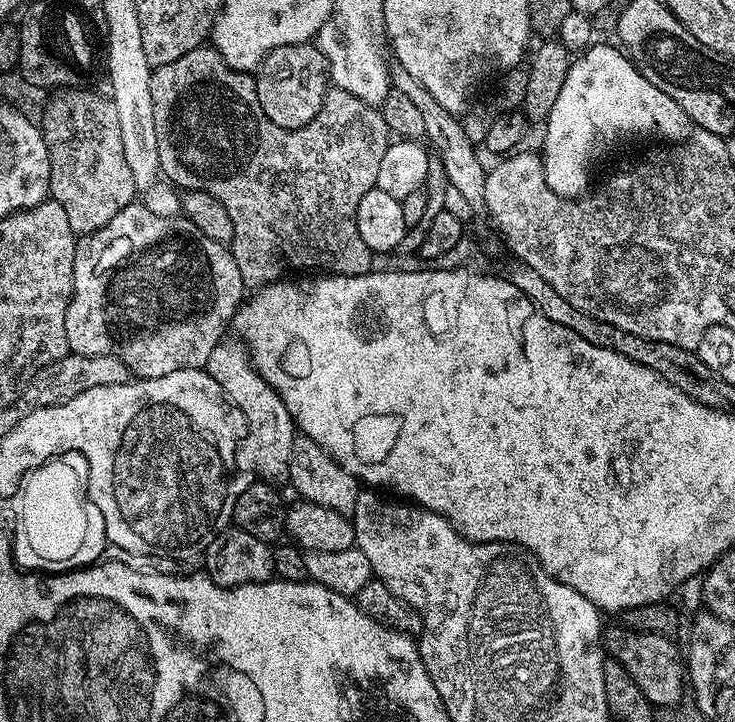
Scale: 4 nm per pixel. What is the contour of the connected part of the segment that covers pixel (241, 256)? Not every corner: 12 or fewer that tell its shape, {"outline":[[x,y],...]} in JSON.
{"outline":[[212,46],[155,65],[158,162],[276,264],[365,276],[356,204],[390,143],[332,86],[279,128]]}

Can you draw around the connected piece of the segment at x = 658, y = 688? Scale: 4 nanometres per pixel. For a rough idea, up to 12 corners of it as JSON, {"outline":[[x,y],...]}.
{"outline":[[607,629],[606,652],[653,706],[686,696],[686,664],[667,636]]}

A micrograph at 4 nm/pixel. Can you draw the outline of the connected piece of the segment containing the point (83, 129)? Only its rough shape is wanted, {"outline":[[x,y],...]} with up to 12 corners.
{"outline":[[61,87],[44,104],[51,199],[77,237],[137,199],[118,110]]}

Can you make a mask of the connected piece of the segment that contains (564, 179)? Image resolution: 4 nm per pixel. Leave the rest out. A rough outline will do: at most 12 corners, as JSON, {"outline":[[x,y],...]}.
{"outline":[[619,47],[569,63],[543,128],[546,182],[576,198],[620,135],[680,138],[682,106]]}

